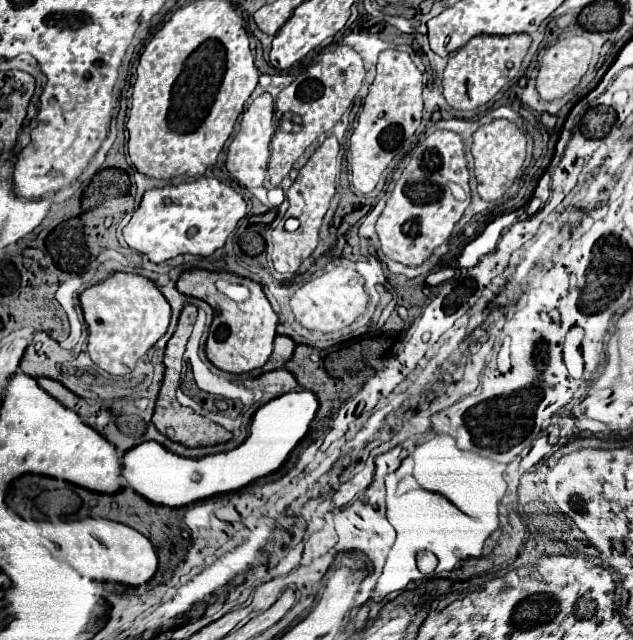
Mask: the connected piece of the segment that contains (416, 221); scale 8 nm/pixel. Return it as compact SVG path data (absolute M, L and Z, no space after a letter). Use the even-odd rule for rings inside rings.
M433 131L431 135L427 135L423 141L419 141L419 145L411 151L409 163L403 169L401 177L395 183L395 189L391 193L391 197L387 199L387 205L381 213L381 217L377 219L377 235L381 241L381 251L393 259L399 261L403 265L421 265L435 247L439 247L441 243L447 241L447 237L451 235L455 223L461 219L463 211L469 205L469 171L467 171L467 163L465 163L465 149L463 149L463 141L459 139L457 133L453 131ZM453 187L463 187L463 191L467 193L465 199L457 199L453 195Z

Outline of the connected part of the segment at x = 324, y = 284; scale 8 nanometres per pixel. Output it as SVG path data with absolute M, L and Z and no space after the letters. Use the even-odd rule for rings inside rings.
M337 265L325 275L301 285L291 297L291 309L303 327L329 333L351 325L365 311L367 299L369 297L363 289L363 277L353 267Z

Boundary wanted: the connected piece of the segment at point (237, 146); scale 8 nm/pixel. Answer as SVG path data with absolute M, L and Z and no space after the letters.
M261 93L259 97L255 97L251 101L247 111L243 113L241 129L239 129L237 137L229 145L227 163L225 163L231 177L237 179L247 189L259 187L263 183L263 179L265 179L267 163L269 163L269 155L271 155L269 153L269 143L271 143L273 133L275 133L275 103L273 103L273 97L269 93Z

